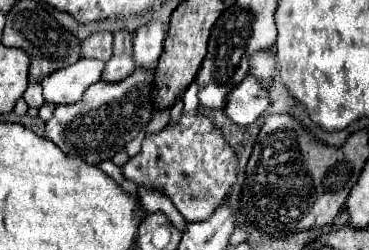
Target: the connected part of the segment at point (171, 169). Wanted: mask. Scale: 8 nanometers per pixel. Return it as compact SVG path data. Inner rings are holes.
M182 113L178 125L168 125L158 135L146 137L142 151L128 159L128 163L122 167L122 175L126 179L138 185L160 189L166 197L170 197L186 221L202 221L210 217L210 213L222 205L226 193L236 181L236 171L238 161L232 147L224 141L214 123L202 113Z

